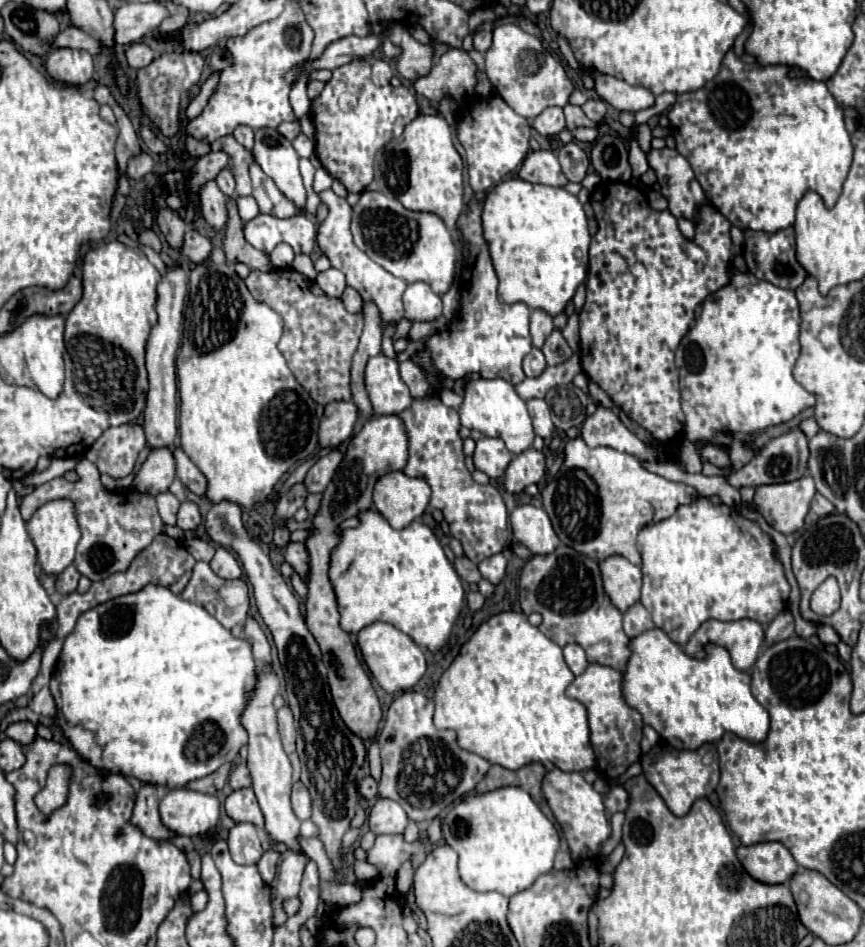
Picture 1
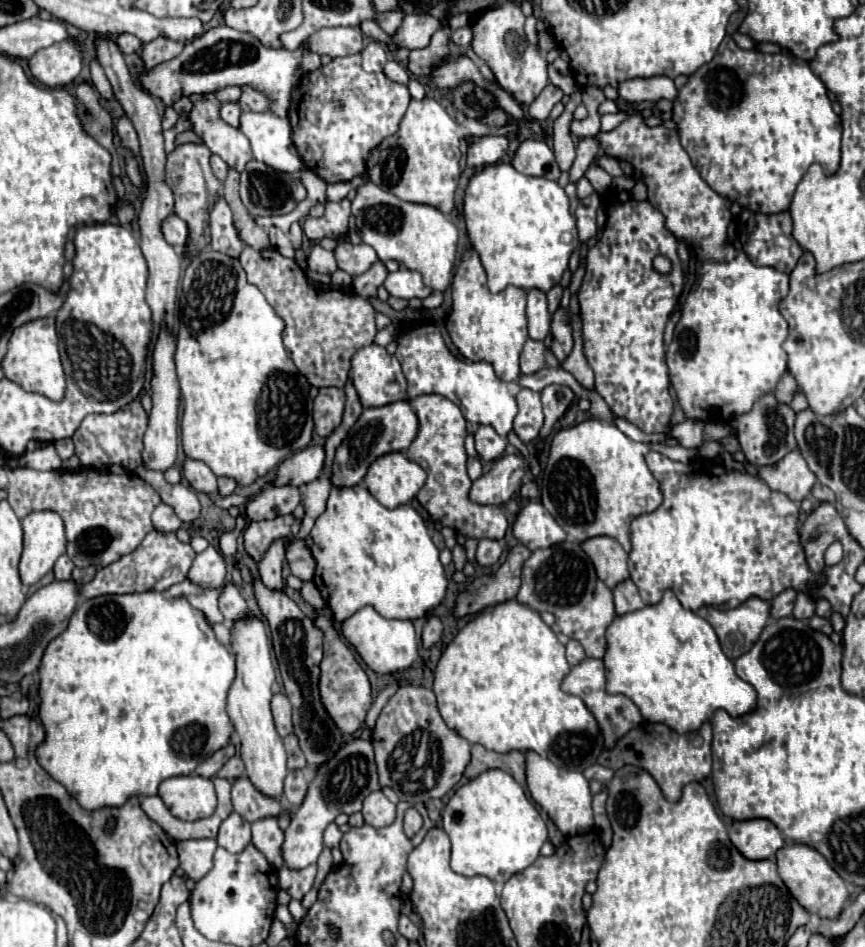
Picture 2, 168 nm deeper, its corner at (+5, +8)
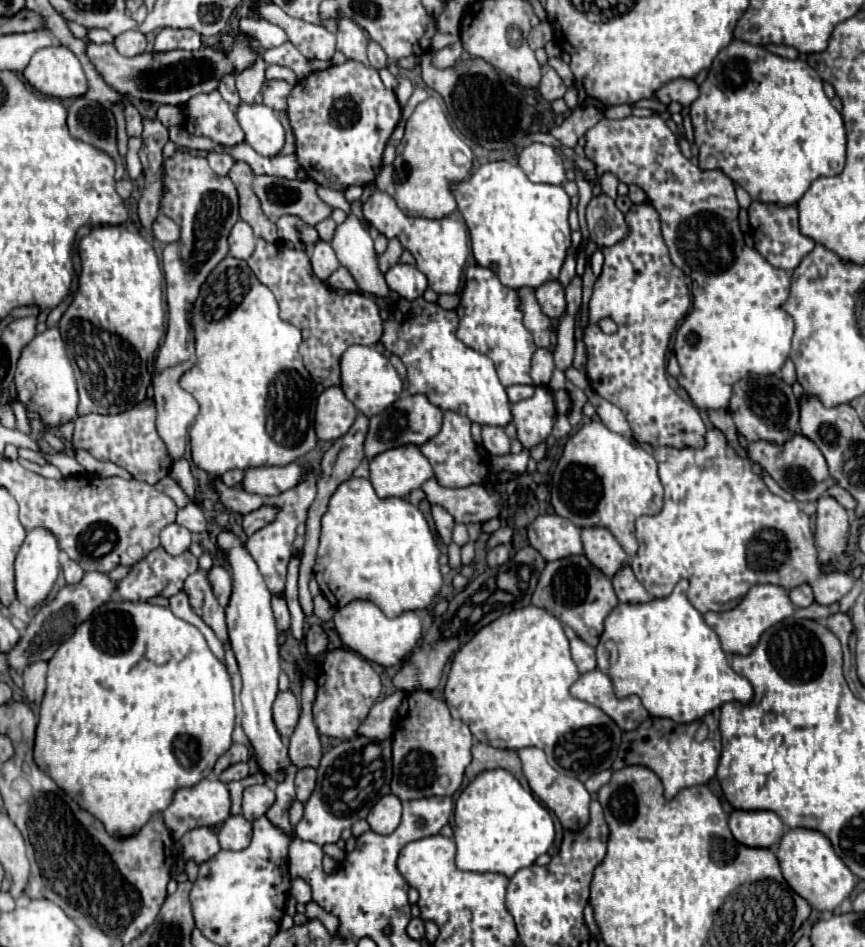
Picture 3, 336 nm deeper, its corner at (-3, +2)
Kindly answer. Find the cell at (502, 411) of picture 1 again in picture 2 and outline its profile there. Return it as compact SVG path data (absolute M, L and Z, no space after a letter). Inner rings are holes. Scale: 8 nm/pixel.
M423 324L405 330L397 336L397 352L405 380L407 396L415 398L421 394L441 394L453 404L457 404L471 424L487 424L497 430L499 436L507 436L513 430L513 420L517 416L517 402L507 388L507 382L497 378L489 362L465 362L447 350L441 330L435 324Z

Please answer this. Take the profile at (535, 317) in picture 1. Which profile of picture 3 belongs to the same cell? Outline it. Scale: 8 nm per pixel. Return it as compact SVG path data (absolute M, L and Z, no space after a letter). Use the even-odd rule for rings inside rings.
M547 282L547 286L539 286L535 290L537 302L551 320L557 320L565 312L565 290L559 282Z

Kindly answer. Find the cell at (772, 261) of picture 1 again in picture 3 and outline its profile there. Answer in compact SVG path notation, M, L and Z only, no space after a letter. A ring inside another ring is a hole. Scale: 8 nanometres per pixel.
M751 202L749 206L749 222L753 224L753 240L755 250L773 266L783 268L787 272L793 272L799 262L815 248L815 242L799 232L797 222L797 208L795 206L775 206L775 204L763 204L763 202Z

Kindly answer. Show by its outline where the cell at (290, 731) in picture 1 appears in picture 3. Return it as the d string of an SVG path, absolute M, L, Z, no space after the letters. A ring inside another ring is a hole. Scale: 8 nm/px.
M289 690L277 694L275 706L273 706L273 720L283 738L289 738L295 732L295 726L299 720L299 702Z

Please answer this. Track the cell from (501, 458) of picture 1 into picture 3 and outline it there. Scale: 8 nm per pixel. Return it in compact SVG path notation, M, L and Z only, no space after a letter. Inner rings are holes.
M483 426L483 446L493 456L505 456L511 452L511 440L501 426Z

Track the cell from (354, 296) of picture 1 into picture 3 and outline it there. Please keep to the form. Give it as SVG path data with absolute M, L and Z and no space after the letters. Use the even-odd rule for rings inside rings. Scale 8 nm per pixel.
M341 266L339 270L335 270L335 274L331 274L331 278L325 280L325 284L327 284L329 288L341 288L341 290L349 290L349 292L357 292L357 290L359 290L355 278L353 278L351 272L349 272L347 268L343 268L343 266Z

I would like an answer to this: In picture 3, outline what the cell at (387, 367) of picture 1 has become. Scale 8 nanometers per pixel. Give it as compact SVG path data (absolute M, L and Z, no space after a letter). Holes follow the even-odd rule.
M349 346L341 358L341 388L365 416L375 416L391 406L403 394L403 380L399 378L393 364L375 348L367 346Z

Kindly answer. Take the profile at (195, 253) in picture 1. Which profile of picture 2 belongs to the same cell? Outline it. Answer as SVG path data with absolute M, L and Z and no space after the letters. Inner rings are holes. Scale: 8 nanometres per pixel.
M175 214L167 216L167 220L163 220L161 232L163 232L165 240L175 248L183 248L183 244L187 242L187 234L189 234L187 224L181 218L177 218Z

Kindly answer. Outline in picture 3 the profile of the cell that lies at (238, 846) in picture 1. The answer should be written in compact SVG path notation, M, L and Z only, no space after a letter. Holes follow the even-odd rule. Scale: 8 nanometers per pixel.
M241 814L229 816L219 832L219 844L223 850L245 850L251 842L251 836L253 836L251 822L247 822Z

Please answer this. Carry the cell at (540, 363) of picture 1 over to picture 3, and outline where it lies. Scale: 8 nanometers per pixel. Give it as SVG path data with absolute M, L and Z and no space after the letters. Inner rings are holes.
M537 348L531 360L531 378L535 386L547 386L553 374L553 352L549 348Z

